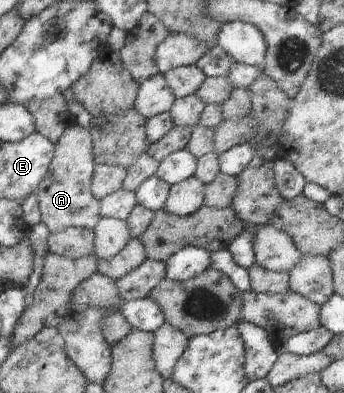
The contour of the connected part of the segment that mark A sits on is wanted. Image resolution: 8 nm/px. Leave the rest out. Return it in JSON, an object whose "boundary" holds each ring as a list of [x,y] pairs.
{"boundary":[[[74,123],[66,128],[58,143],[54,143],[54,157],[48,173],[40,181],[35,192],[39,201],[41,221],[50,233],[58,233],[70,227],[93,230],[100,219],[100,200],[91,192],[92,173],[97,164],[93,154],[91,130]]]}

